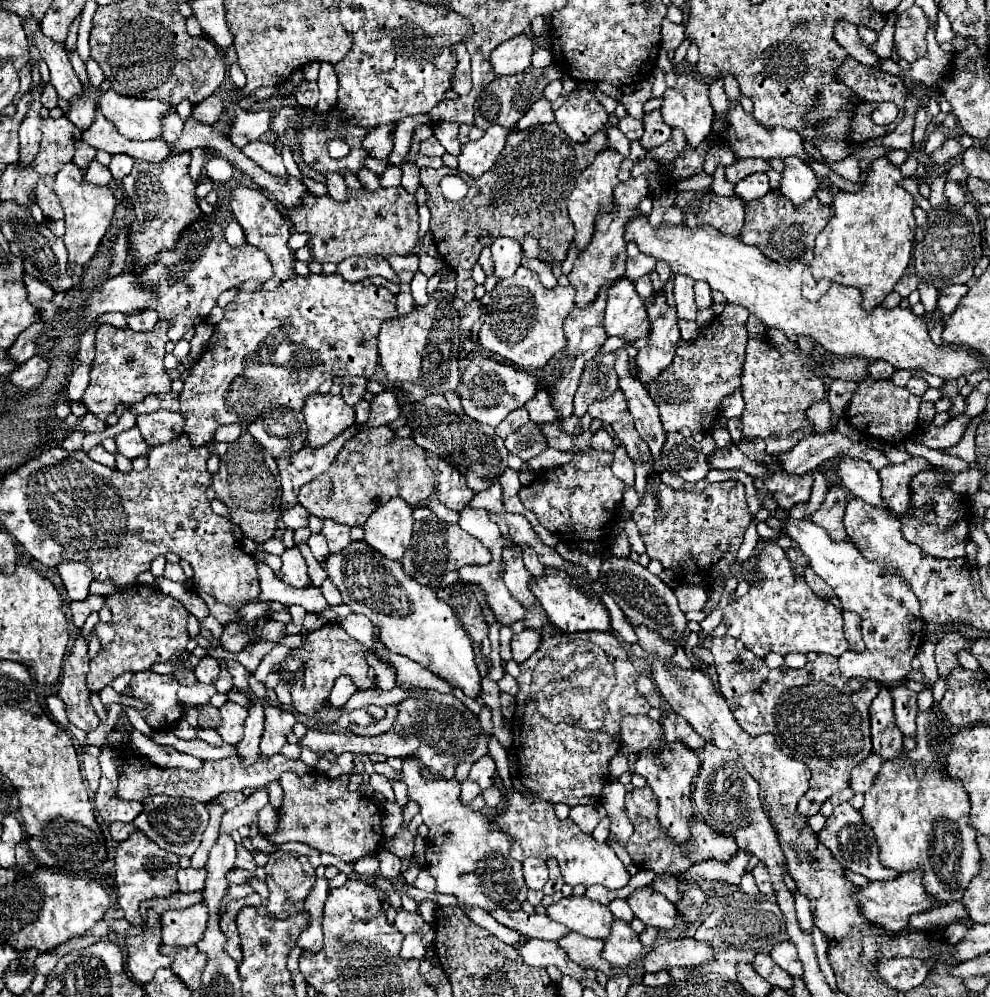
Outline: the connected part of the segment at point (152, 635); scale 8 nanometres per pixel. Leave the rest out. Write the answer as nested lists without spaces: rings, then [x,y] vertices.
[[[137,584],[133,588],[125,588],[125,590],[115,592],[113,596],[107,598],[107,602],[109,602],[109,608],[113,612],[113,624],[115,624],[117,634],[115,634],[113,642],[107,648],[101,648],[99,654],[91,660],[91,670],[87,674],[87,688],[89,688],[91,694],[99,694],[105,686],[109,686],[117,676],[121,676],[125,672],[151,670],[153,664],[167,662],[167,660],[173,660],[173,658],[181,656],[185,652],[187,640],[189,640],[189,636],[187,636],[187,618],[189,618],[189,612],[185,610],[185,606],[181,602],[177,602],[171,596],[161,594],[155,588]]]

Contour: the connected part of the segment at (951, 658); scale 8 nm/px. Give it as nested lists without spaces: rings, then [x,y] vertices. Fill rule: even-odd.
[[[946,633],[935,648],[935,662],[939,668],[939,676],[947,676],[953,668],[957,668],[959,666],[957,650],[969,650],[970,646],[970,641],[960,633]]]

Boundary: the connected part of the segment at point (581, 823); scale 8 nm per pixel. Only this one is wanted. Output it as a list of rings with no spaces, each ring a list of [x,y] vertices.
[[[573,806],[569,818],[581,828],[581,832],[591,834],[595,826],[607,816],[603,806]]]

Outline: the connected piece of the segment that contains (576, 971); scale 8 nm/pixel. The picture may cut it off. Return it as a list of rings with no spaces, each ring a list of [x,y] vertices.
[[[525,938],[525,942],[517,944],[515,950],[523,956],[525,964],[539,968],[539,966],[557,966],[563,974],[573,976],[575,980],[581,980],[583,970],[573,964],[573,960],[569,960],[569,956],[565,954],[565,948],[561,948],[557,942],[543,942],[543,940],[533,940],[533,938]]]

